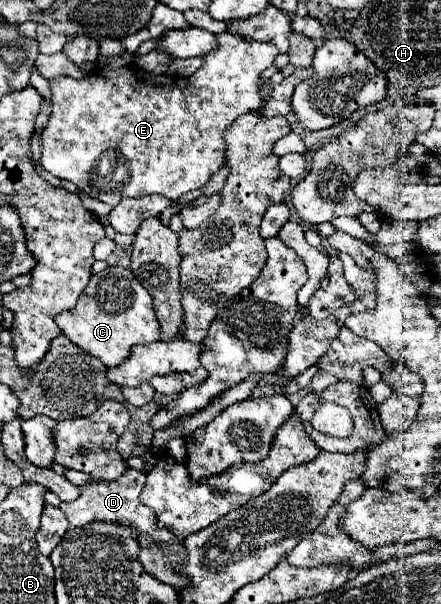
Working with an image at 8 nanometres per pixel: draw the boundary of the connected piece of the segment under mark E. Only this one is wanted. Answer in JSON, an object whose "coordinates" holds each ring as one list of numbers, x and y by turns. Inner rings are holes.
{"coordinates":[[229,31,217,33,215,37,217,47,205,55,203,67,185,79,153,75,129,65,121,69,101,67,81,81,71,77,51,79,53,111,43,131,41,165,55,177,75,183,89,197,111,207,123,197,139,199,159,193,167,199,179,199,193,189,201,189,201,185,225,165,225,131,237,117,261,105,257,87,259,73,271,67,279,53,273,43,245,41]]}

